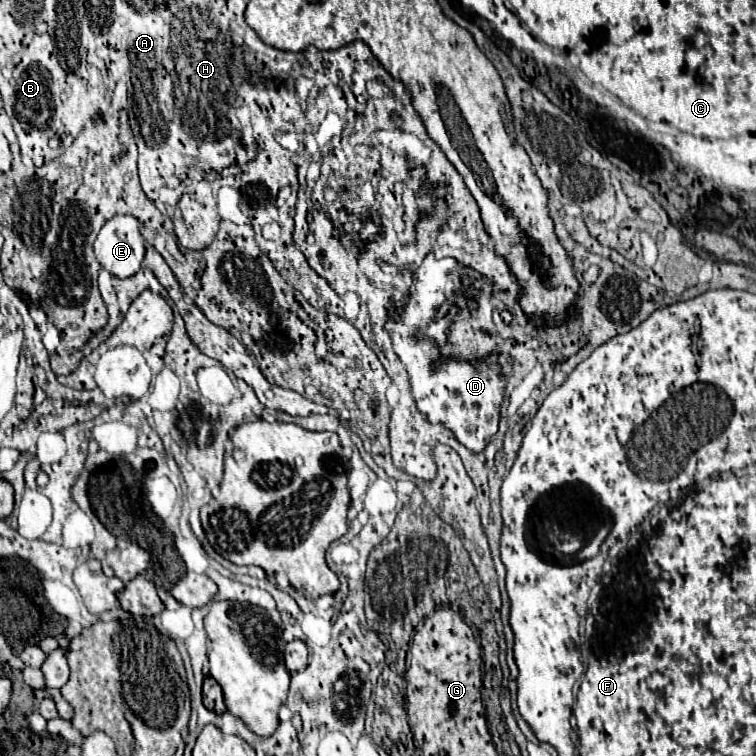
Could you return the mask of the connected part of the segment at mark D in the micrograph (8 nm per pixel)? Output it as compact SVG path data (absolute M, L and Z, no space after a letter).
M429 252L413 272L413 286L409 296L403 300L401 316L395 318L395 304L391 302L391 318L385 322L385 332L391 336L393 352L399 356L409 374L417 410L431 424L443 424L451 430L467 450L479 454L497 434L499 406L503 402L507 380L499 362L469 362L441 354L441 348L449 342L447 334L451 328L451 314L439 318L437 310L443 306L457 306L459 310L473 312L477 308L475 298L469 296L469 290L463 284L465 276L473 276L475 280L481 278L479 272L459 264L455 258L437 260L433 252Z

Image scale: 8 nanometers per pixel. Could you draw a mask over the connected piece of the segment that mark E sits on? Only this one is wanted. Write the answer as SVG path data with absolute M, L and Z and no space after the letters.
M129 214L113 216L111 220L107 220L103 224L103 228L95 240L95 258L115 278L125 280L139 272L143 256L145 256L145 238L141 234L141 228L143 228L143 224L135 216L129 216Z

